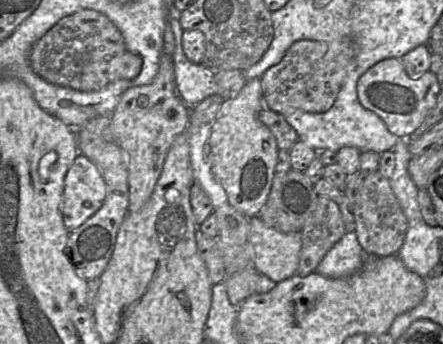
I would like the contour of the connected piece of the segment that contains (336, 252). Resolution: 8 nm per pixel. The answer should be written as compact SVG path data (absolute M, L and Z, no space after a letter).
M347 232L324 256L315 273L331 278L350 276L359 271L365 254L355 232Z

